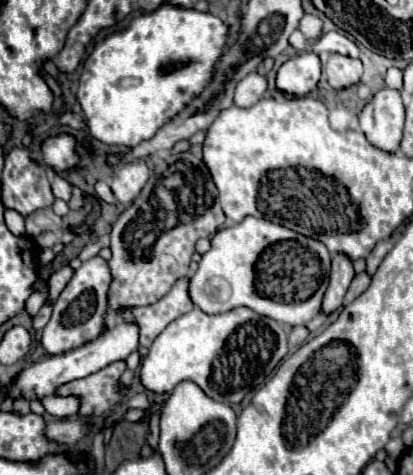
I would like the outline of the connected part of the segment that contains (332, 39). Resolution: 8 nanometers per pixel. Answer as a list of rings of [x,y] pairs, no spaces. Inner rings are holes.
[[[338,31],[324,33],[322,39],[318,43],[314,43],[310,49],[316,51],[316,53],[330,51],[330,53],[340,53],[340,55],[348,55],[348,57],[358,57],[360,55],[360,49],[356,47],[356,43],[352,43],[348,37],[340,35]]]

